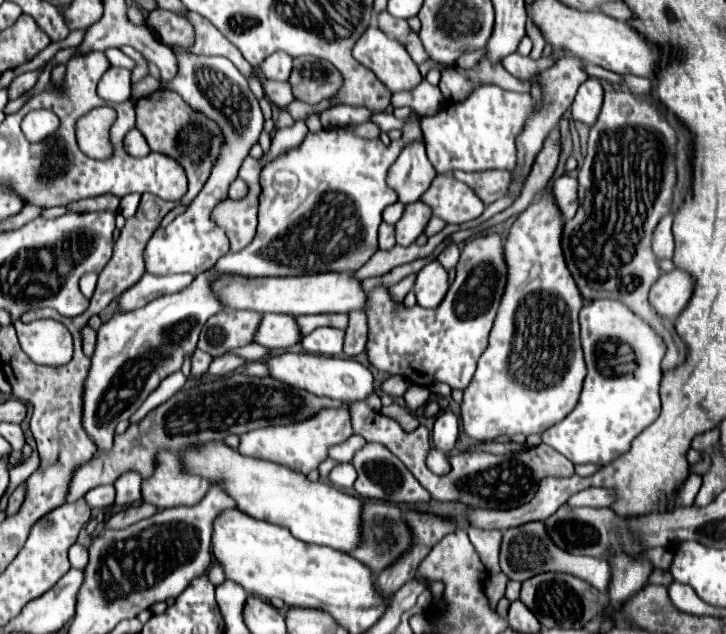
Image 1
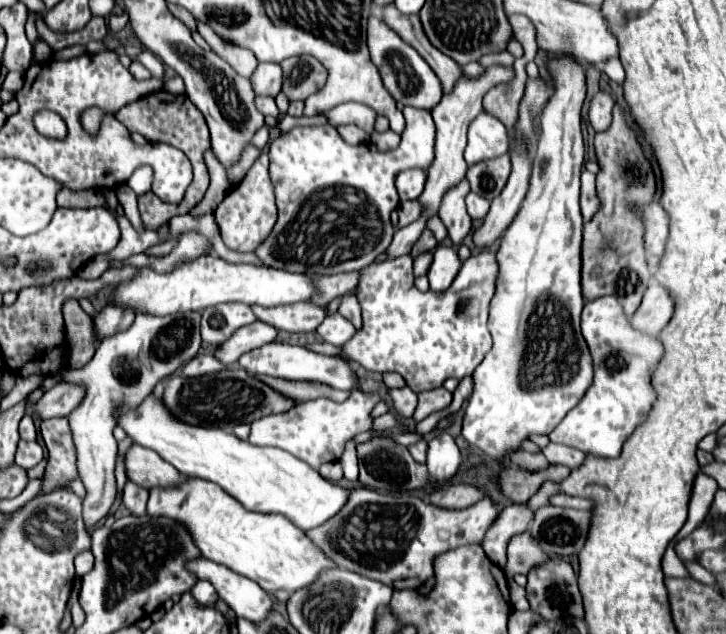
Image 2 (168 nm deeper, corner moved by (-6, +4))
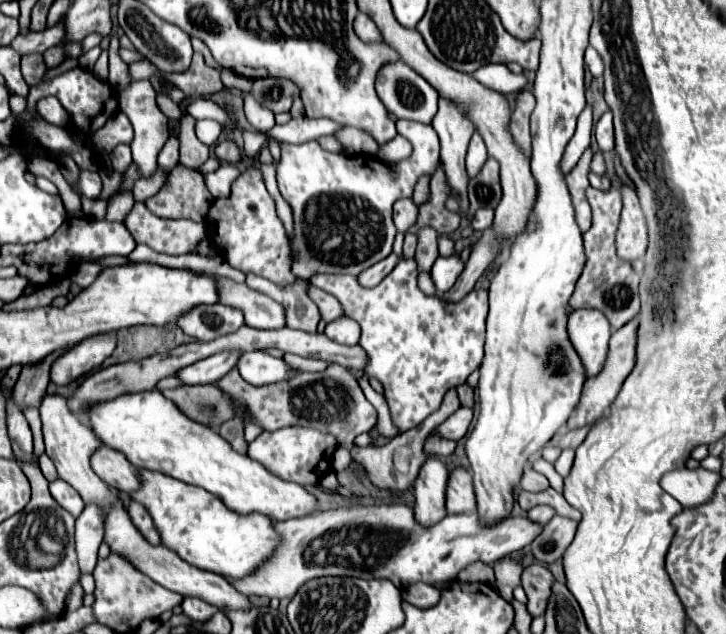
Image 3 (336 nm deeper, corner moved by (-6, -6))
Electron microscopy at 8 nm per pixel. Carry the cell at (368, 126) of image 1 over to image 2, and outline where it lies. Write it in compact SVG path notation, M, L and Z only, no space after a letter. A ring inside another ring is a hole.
M339 126L337 132L339 132L339 136L341 136L347 144L359 144L359 142L367 142L367 140L369 140L369 134L363 132L363 130L357 128L357 126Z

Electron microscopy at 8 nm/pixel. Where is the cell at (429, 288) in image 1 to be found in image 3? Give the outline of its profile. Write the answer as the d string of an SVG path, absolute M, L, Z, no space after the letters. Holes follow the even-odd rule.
M439 256L431 268L431 278L437 292L445 294L447 290L451 290L461 272L463 272L463 262L459 256L447 256L447 258Z

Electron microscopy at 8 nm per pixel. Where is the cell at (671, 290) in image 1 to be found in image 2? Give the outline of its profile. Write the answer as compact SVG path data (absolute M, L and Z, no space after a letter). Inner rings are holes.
M653 284L647 288L641 306L629 320L633 328L639 328L639 332L657 336L663 330L663 326L671 320L671 314L673 314L673 300L669 298L665 288Z

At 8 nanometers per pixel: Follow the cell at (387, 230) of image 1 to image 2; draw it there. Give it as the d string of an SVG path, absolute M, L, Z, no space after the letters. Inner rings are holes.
M417 200L401 202L397 212L399 212L399 226L397 228L403 228L403 226L409 226L411 222L415 222L423 214L423 206Z

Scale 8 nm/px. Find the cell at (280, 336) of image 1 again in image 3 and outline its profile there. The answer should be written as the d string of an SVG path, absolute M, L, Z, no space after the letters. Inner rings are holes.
M241 350L217 352L179 370L177 376L183 380L183 384L215 384L237 366L241 354Z

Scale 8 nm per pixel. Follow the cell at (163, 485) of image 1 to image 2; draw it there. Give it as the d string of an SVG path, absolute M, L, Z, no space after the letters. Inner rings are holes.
M133 444L125 454L125 474L127 480L147 490L155 486L175 486L187 478L153 450L141 448L139 444Z

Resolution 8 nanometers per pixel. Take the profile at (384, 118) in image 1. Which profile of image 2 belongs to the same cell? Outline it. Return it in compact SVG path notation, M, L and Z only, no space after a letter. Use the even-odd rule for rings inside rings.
M341 104L331 108L331 112L319 112L321 116L327 118L327 124L331 126L341 126L341 124L355 124L367 134L373 132L373 122L375 122L375 112L367 106L361 104Z

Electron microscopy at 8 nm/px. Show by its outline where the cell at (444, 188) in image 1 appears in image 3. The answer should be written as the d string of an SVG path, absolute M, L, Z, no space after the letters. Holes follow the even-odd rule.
M479 208L471 220L473 230L485 230L493 224L493 210L491 208Z

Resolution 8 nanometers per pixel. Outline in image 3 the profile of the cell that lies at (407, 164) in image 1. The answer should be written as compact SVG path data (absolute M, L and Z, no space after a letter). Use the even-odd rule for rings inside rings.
M401 198L393 204L393 222L399 232L407 232L407 226L415 222L415 210L419 208L411 198Z

